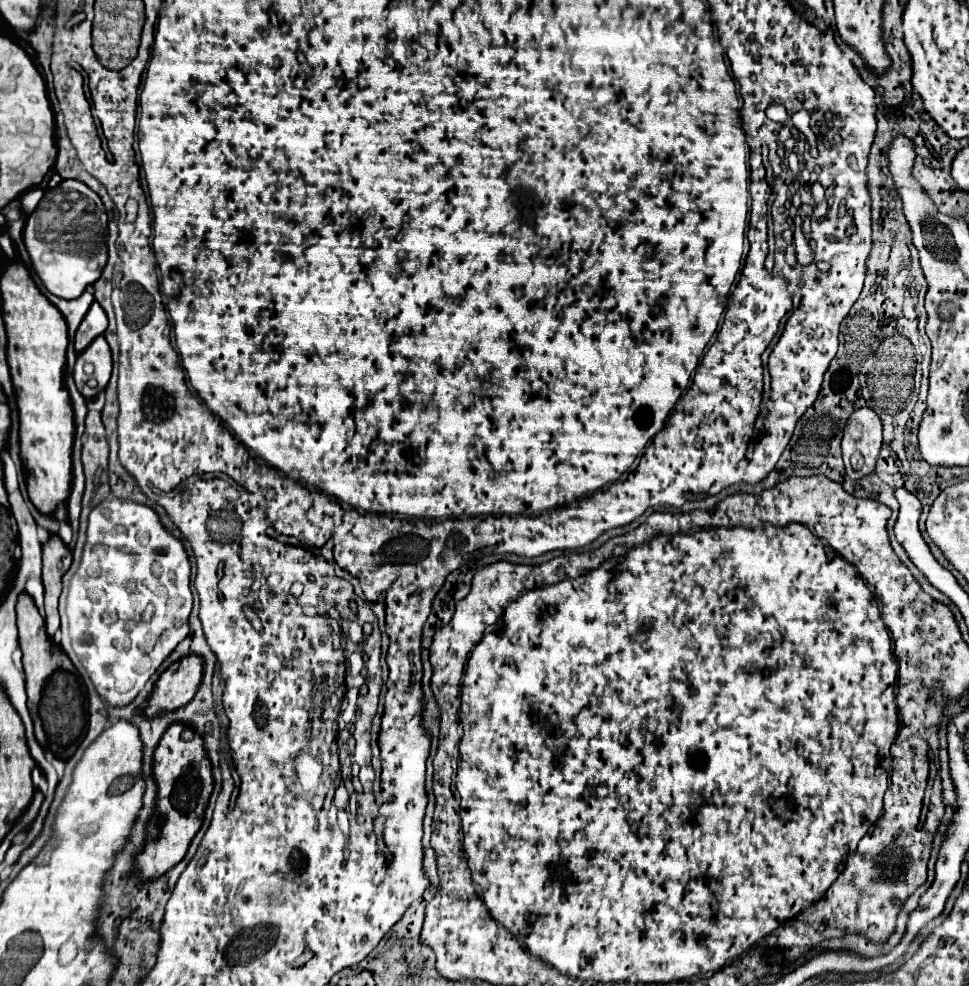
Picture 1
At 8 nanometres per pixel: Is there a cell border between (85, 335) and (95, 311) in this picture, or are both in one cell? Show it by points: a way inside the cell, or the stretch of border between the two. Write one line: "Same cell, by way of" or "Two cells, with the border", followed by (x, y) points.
Same cell, by way of (93, 332)

